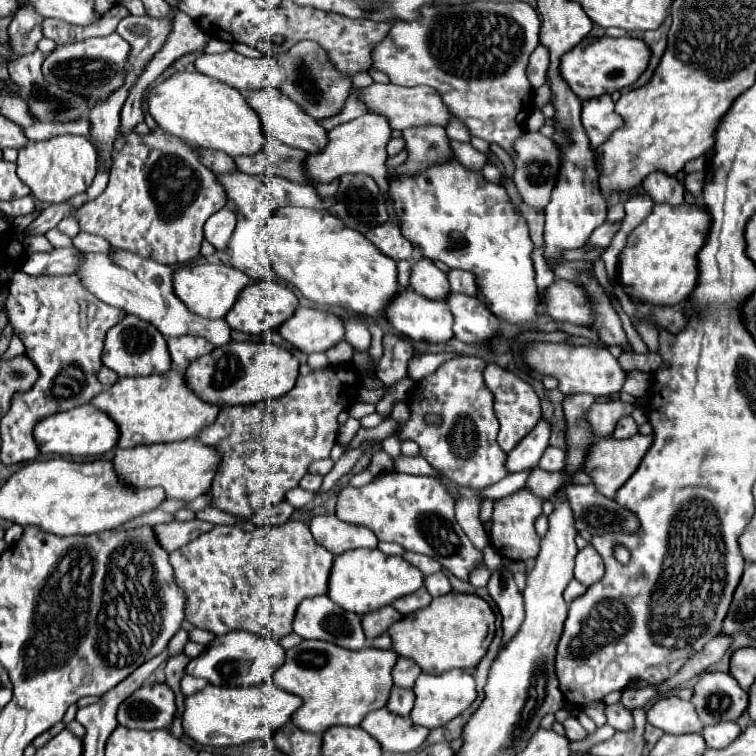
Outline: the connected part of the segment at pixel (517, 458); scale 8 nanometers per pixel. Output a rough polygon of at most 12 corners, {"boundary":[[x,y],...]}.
{"boundary":[[549,423],[537,427],[507,455],[509,473],[535,469],[547,445]]}

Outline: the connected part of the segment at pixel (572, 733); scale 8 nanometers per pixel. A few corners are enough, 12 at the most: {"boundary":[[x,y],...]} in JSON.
{"boundary":[[569,717],[563,725],[567,739],[579,741],[587,737],[587,731],[575,717]]}

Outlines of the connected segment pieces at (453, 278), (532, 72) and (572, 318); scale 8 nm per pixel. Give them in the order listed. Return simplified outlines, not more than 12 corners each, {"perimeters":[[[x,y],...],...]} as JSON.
{"perimeters":[[[449,271],[453,292],[479,295],[475,275]],[[539,45],[527,65],[531,87],[545,83],[549,51]],[[555,279],[539,301],[553,321],[593,327],[585,291]]]}

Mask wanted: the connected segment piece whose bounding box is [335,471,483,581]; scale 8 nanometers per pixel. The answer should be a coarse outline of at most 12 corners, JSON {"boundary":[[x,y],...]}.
{"boundary":[[391,471],[337,497],[341,521],[467,581],[483,555],[437,479]]}

